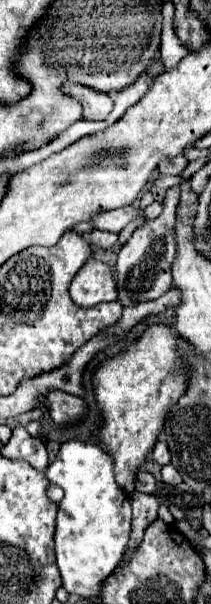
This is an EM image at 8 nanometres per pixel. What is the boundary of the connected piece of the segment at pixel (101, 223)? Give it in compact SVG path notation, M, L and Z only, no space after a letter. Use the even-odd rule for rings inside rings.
M126 205L126 207L114 209L114 211L106 211L106 213L96 215L96 219L92 219L92 223L94 223L96 229L110 231L110 233L120 233L128 223L136 221L138 217L146 217L144 209L134 207L134 205Z

